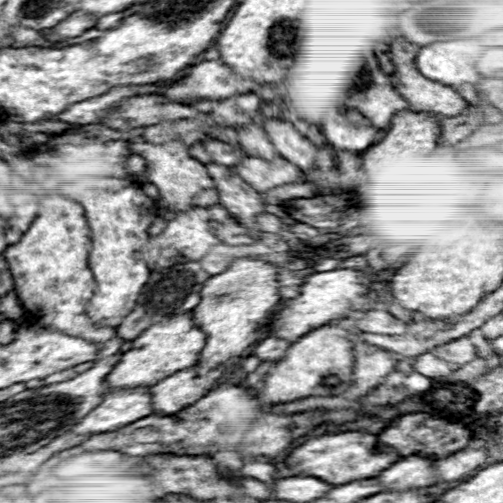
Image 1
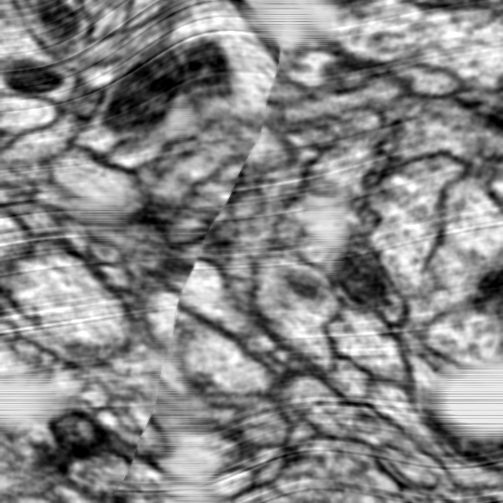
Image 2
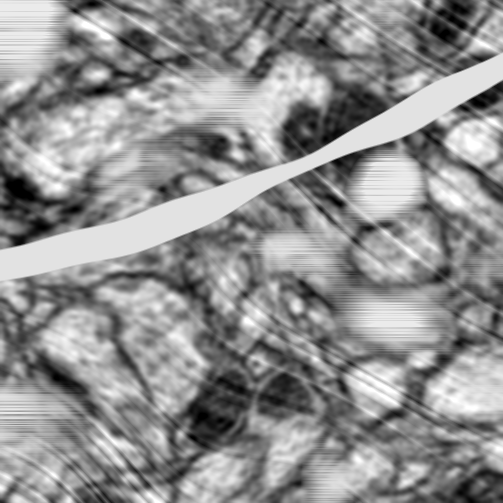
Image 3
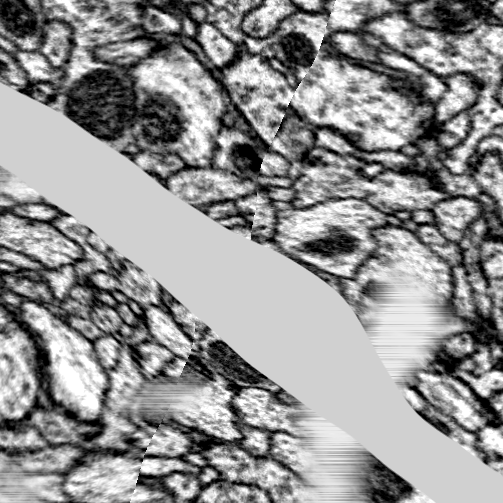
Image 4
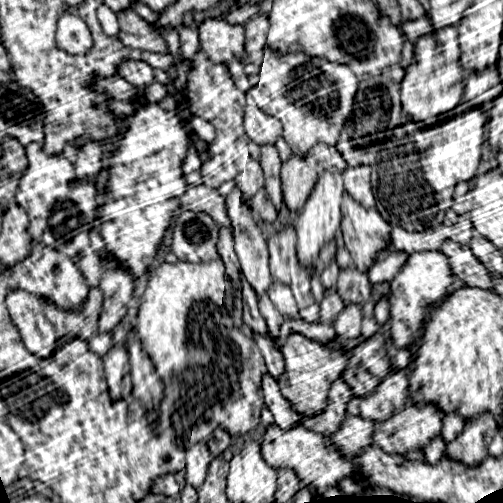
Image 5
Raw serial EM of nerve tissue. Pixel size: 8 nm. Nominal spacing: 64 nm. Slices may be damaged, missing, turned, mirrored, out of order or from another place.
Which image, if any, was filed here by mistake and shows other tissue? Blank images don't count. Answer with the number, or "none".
none

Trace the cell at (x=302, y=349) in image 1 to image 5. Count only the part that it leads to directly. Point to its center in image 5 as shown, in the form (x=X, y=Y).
(x=496, y=222)

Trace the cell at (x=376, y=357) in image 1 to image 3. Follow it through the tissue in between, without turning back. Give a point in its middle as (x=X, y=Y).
(x=411, y=471)

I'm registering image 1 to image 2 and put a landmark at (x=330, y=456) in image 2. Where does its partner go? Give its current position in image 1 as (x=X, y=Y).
(x=191, y=475)

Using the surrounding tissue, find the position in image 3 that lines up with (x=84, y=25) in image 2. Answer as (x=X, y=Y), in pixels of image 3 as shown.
(x=427, y=29)

